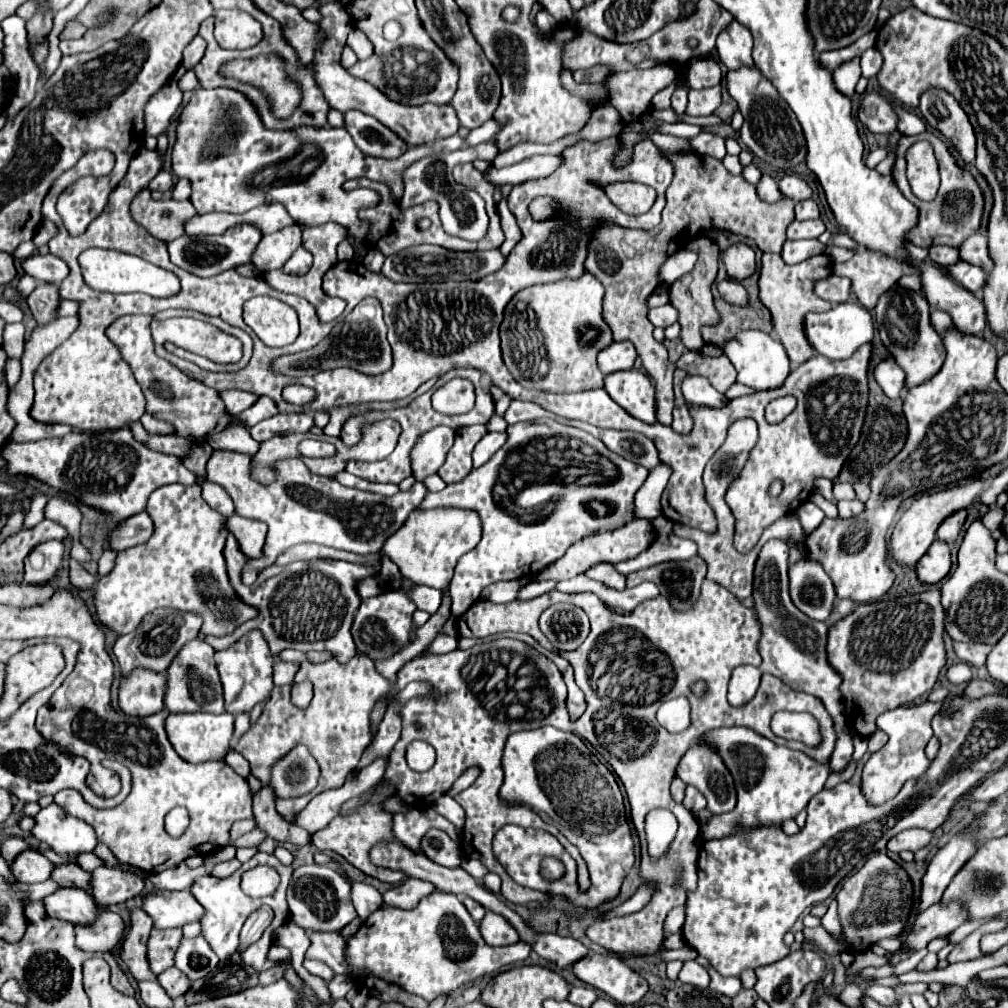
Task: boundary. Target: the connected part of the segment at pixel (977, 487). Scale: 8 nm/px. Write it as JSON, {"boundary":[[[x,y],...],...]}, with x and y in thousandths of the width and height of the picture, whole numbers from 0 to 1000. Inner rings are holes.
{"boundary":[[[963,477],[959,481],[938,485],[938,487],[918,487],[915,489],[912,495],[896,509],[892,519],[888,521],[884,535],[882,535],[882,553],[886,553],[886,557],[892,559],[894,563],[908,564],[910,557],[920,549],[922,541],[926,539],[928,527],[934,521],[934,517],[939,515],[939,511],[943,511],[945,507],[961,503],[965,499],[965,495],[973,489],[975,481],[977,481],[975,477]]]}

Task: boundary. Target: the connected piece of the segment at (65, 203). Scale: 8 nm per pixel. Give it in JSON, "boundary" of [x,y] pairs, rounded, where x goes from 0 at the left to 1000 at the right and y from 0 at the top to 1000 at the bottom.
{"boundary":[[[112,172],[106,176],[82,176],[59,193],[57,211],[68,233],[80,233],[100,213],[112,186],[116,186],[112,184]]]}

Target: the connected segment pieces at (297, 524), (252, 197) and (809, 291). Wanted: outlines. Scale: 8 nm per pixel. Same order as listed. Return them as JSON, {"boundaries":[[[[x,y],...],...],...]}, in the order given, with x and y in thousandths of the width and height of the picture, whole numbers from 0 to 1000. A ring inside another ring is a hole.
{"boundaries":[[[[213,445],[205,457],[205,475],[219,481],[233,499],[233,509],[265,519],[265,537],[257,555],[247,555],[239,566],[241,580],[251,580],[255,570],[273,559],[273,555],[295,539],[316,539],[354,551],[378,549],[380,539],[402,519],[404,511],[418,501],[424,491],[420,479],[412,479],[406,487],[388,493],[346,485],[328,473],[309,469],[299,455],[279,455],[273,463],[273,477],[259,479],[249,471],[249,451]]],[[[195,86],[189,90],[188,100],[182,104],[176,114],[176,140],[170,152],[170,168],[174,176],[188,176],[189,180],[189,201],[196,212],[207,210],[243,211],[255,203],[279,201],[291,215],[294,222],[314,224],[330,219],[344,227],[344,235],[350,245],[362,245],[362,227],[364,221],[354,215],[358,207],[376,203],[376,191],[368,188],[352,188],[340,189],[338,184],[346,176],[366,176],[370,180],[384,182],[392,193],[398,193],[398,170],[419,156],[432,154],[430,146],[407,146],[398,158],[382,160],[368,154],[362,154],[348,138],[342,128],[334,126],[305,126],[299,124],[291,130],[271,130],[265,128],[255,112],[255,106],[233,88],[217,86],[217,88],[201,88]]],[[[759,251],[755,255],[753,297],[765,309],[767,328],[779,344],[779,348],[785,356],[785,364],[795,362],[797,358],[801,358],[809,350],[807,344],[803,344],[803,340],[799,340],[799,332],[795,328],[795,316],[803,309],[822,309],[824,307],[824,301],[813,297],[807,291],[807,279],[814,277],[814,275],[820,275],[824,271],[822,265],[824,265],[824,261],[818,253],[807,253],[807,255],[803,255],[795,261],[789,261],[789,263],[779,263],[773,257],[773,253],[769,253],[769,251]]]]}

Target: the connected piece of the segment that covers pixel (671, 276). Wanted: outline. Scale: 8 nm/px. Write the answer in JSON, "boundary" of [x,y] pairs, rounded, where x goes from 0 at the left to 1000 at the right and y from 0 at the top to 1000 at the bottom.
{"boundary":[[[676,247],[672,249],[670,253],[666,253],[658,263],[656,263],[656,269],[654,269],[654,285],[652,289],[656,289],[658,285],[666,283],[668,279],[672,279],[676,273],[684,271],[688,267],[691,259],[691,251],[689,249],[682,249],[682,247]]]}

